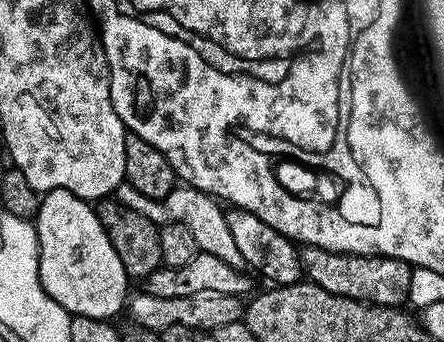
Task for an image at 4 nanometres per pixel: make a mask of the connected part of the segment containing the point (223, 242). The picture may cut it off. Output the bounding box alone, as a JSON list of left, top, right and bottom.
[115,182,245,267]

